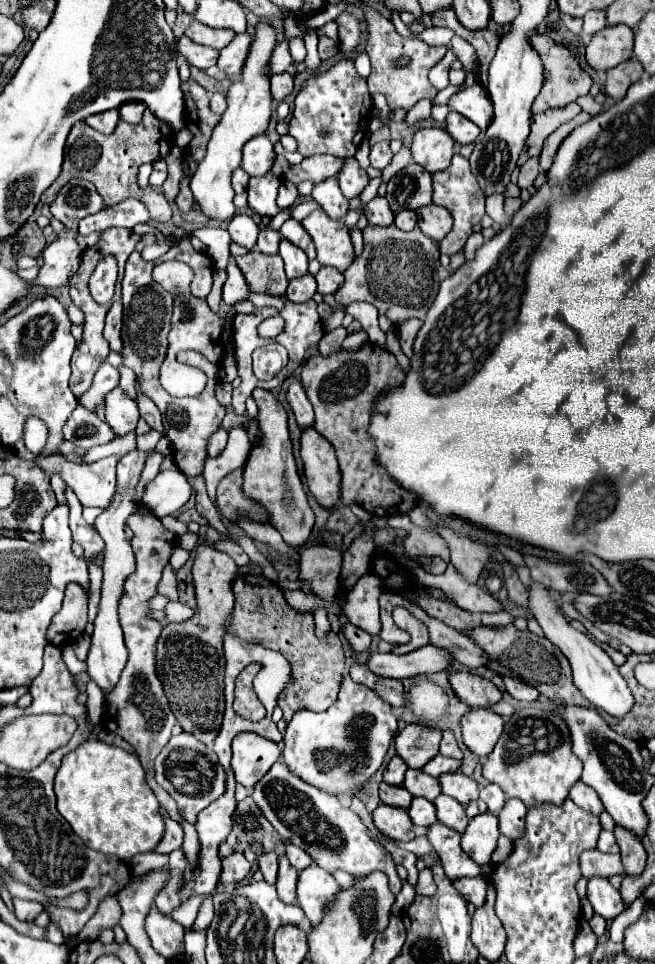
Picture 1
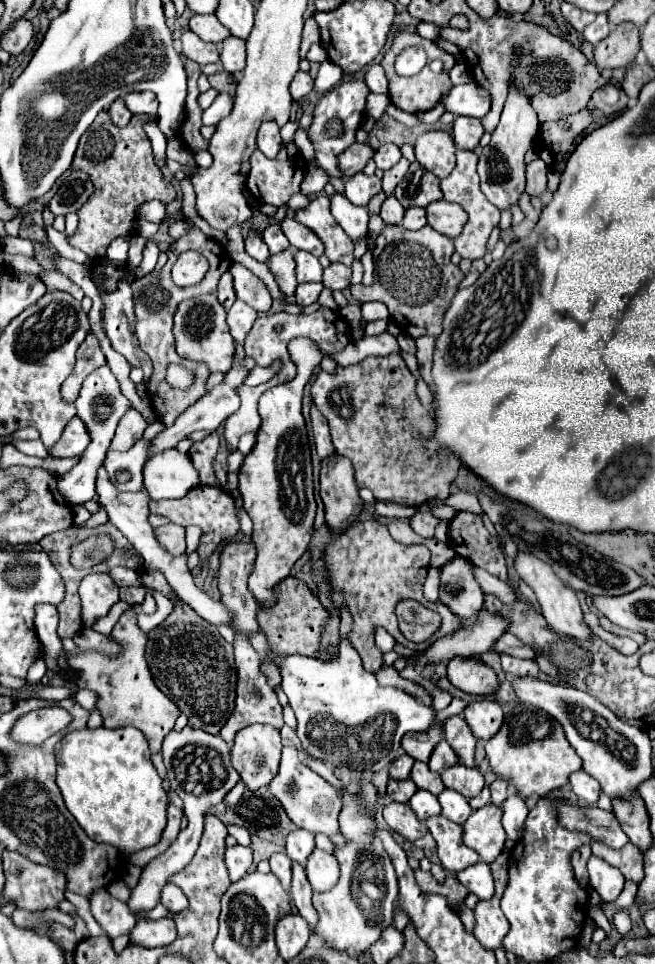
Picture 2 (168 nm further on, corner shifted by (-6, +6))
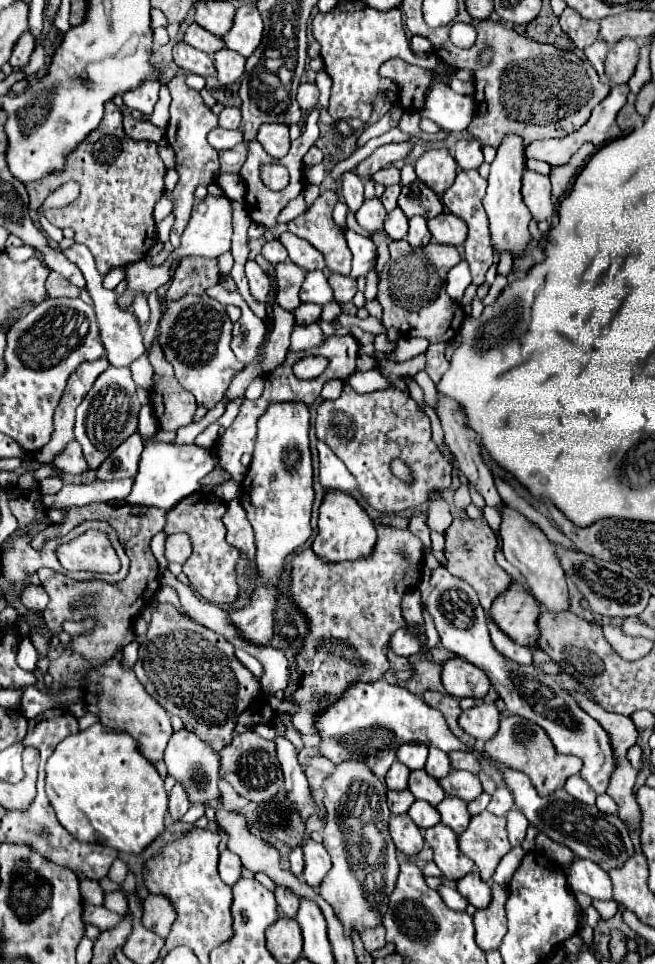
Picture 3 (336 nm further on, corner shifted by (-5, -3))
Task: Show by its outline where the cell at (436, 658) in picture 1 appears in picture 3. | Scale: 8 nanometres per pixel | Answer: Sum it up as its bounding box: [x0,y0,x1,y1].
[488,584,538,646]

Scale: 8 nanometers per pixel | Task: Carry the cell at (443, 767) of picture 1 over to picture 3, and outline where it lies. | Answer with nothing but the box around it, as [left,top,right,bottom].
[424,748,452,780]

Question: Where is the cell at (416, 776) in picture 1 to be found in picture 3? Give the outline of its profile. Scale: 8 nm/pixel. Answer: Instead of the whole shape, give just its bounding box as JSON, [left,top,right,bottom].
[408,770,446,806]

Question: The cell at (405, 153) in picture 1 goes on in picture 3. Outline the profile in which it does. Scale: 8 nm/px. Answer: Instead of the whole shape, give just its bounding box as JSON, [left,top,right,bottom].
[382,184,400,212]

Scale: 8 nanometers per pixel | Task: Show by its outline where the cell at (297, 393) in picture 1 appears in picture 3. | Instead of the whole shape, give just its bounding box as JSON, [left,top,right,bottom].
[318,442,358,494]

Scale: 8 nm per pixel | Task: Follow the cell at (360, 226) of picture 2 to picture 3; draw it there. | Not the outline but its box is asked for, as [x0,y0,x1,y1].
[344,228,376,278]

